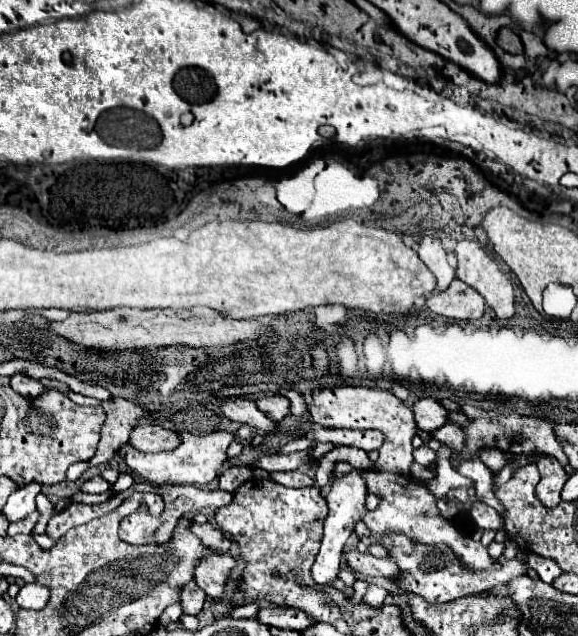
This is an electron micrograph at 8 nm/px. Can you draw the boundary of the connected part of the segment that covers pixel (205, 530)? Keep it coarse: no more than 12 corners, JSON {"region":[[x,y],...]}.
{"region":[[193,523],[193,531],[203,543],[215,541],[215,527]]}

